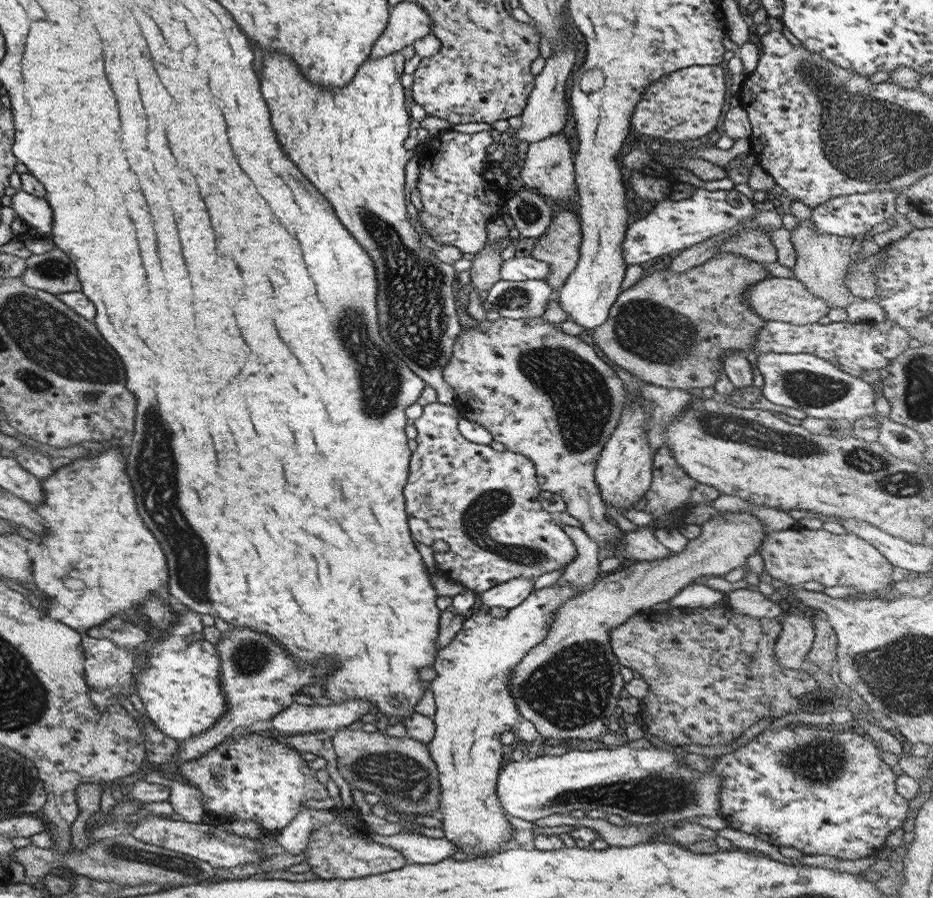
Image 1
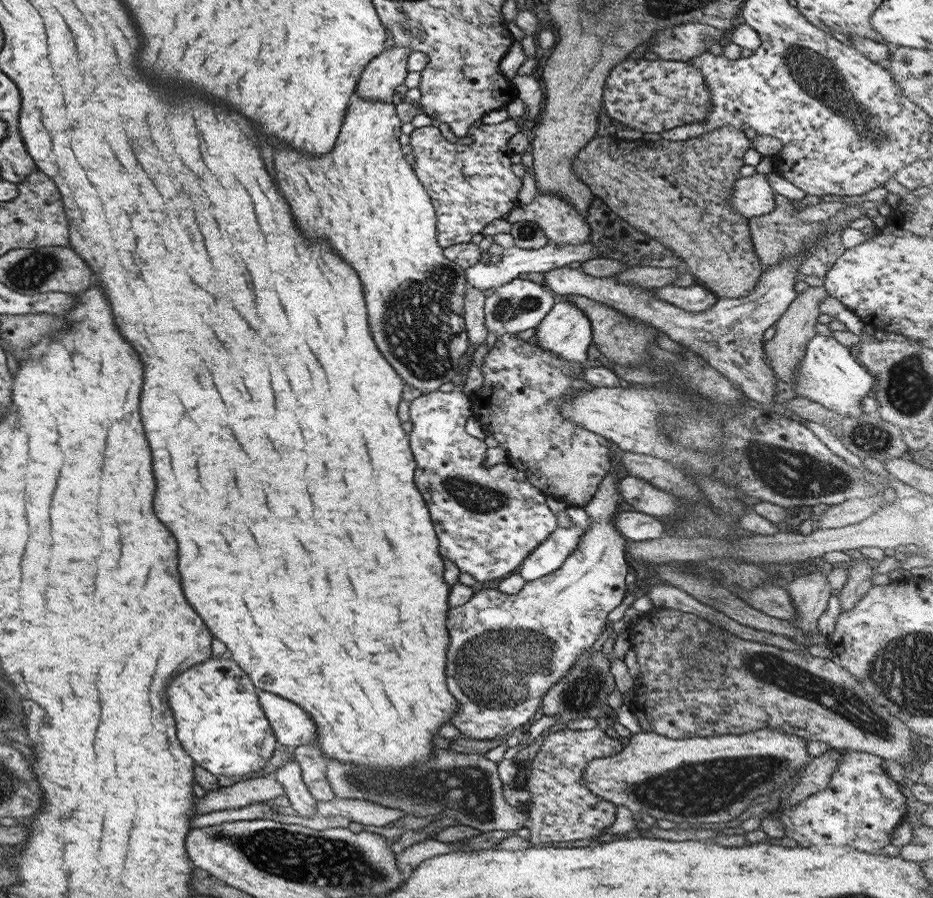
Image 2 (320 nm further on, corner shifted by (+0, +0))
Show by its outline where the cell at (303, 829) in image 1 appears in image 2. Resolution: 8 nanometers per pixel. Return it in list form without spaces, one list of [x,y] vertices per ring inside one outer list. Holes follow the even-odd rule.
[[[293,759],[285,762],[281,768],[273,772],[274,779],[283,787],[284,796],[289,800],[290,807],[301,817],[316,815],[317,801],[309,794],[302,781],[299,764]]]

